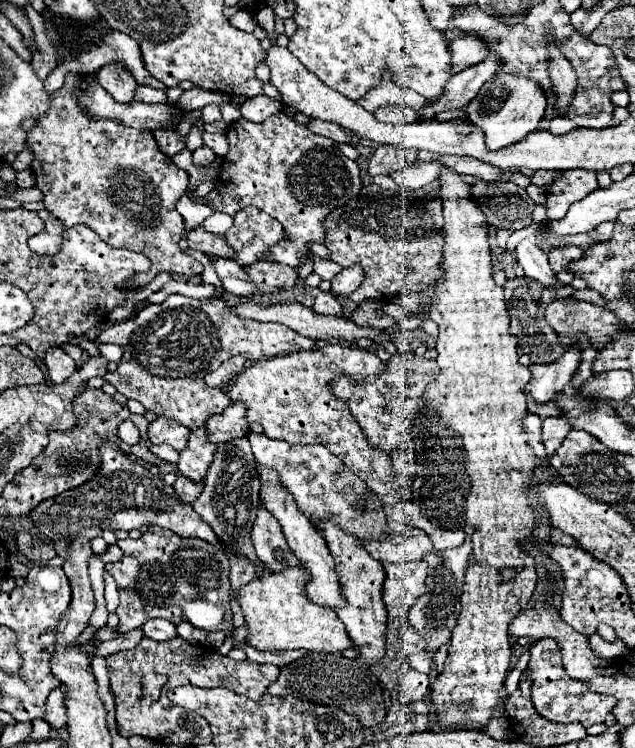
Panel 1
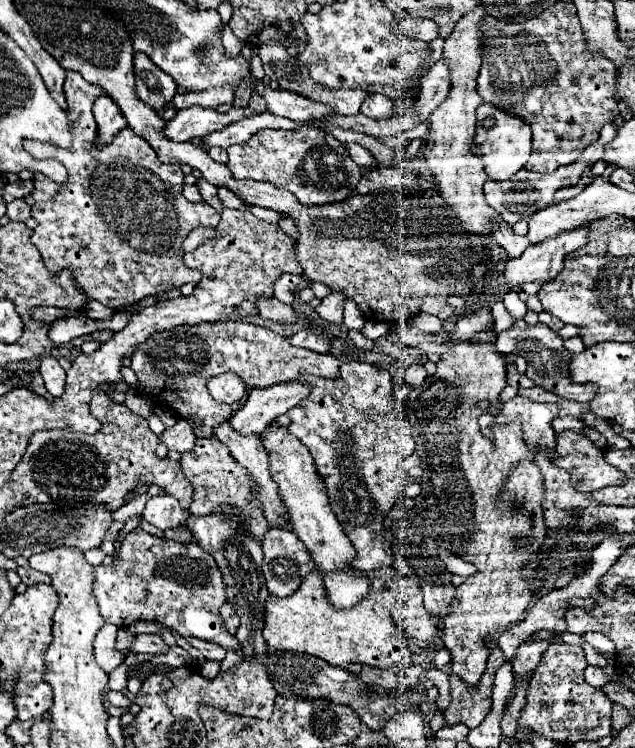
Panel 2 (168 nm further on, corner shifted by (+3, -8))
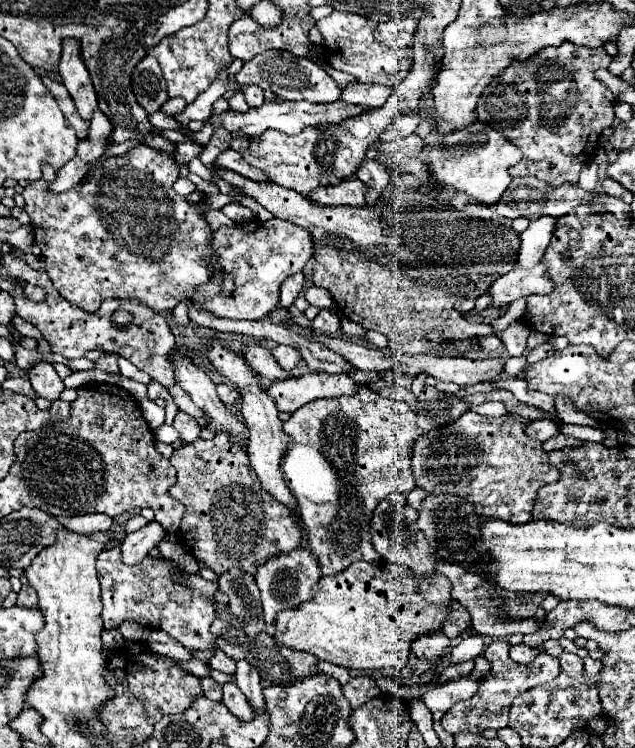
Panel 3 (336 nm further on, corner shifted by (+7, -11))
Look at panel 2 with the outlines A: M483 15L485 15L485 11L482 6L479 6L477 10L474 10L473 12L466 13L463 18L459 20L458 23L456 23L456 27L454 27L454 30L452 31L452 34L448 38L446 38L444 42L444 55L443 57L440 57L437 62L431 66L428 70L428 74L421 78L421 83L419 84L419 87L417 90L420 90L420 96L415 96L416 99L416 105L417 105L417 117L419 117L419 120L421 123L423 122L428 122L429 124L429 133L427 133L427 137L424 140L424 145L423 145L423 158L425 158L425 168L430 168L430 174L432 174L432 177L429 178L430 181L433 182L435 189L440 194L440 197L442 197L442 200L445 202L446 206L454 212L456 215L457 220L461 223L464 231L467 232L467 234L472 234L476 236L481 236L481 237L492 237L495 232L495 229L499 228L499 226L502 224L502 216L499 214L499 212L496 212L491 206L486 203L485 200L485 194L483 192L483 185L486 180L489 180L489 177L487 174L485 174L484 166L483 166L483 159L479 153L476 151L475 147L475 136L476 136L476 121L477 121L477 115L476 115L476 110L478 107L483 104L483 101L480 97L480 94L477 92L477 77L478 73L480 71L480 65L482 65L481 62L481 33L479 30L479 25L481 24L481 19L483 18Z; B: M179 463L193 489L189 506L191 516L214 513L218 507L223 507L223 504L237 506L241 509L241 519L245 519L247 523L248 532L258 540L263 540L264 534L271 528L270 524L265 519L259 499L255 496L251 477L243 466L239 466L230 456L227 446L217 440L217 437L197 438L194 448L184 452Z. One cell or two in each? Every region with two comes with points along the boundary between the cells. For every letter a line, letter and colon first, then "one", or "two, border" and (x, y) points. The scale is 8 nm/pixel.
A: two, border (443, 57), (446, 58), (448, 65), (450, 88), (447, 96), (428, 117), (428, 121)
B: one

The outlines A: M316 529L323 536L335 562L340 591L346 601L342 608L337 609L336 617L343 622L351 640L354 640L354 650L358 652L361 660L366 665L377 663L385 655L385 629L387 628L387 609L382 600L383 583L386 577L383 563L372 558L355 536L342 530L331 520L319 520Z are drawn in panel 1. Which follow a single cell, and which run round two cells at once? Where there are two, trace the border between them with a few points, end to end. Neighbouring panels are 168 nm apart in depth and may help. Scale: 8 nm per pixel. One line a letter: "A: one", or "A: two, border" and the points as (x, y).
A: one

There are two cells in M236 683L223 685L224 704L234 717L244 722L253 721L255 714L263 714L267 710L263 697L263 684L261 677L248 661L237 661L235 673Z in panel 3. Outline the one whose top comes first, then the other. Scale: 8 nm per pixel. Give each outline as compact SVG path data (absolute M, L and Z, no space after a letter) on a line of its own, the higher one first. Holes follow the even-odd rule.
M237 661L237 671L235 673L237 687L248 700L250 708L256 713L263 714L267 710L263 697L263 684L261 677L248 661Z
M228 683L223 685L223 697L221 703L224 704L234 717L241 719L244 722L253 721L256 712L250 708L248 700L237 687L236 683Z

